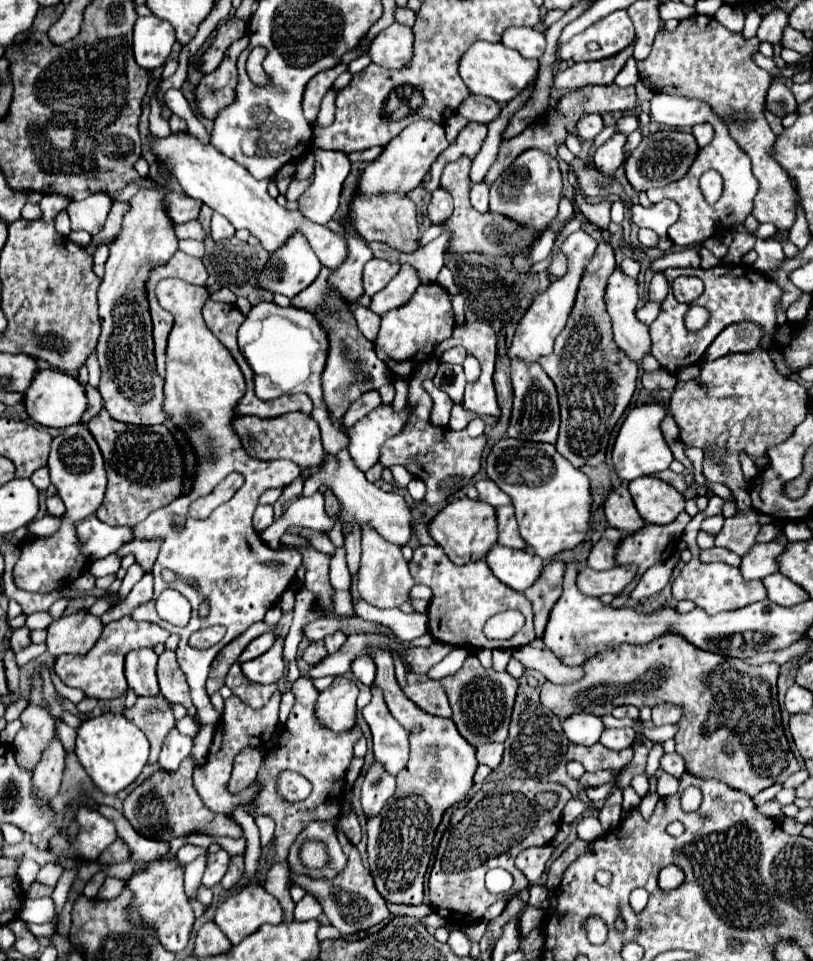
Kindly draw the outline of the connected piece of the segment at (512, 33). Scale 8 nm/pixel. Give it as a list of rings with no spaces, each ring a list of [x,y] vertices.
[[[510,27],[502,35],[502,45],[516,49],[522,57],[542,57],[546,41],[544,33],[534,27]]]

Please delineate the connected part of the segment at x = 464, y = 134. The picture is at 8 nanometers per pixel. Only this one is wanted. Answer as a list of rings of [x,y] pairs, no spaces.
[[[468,123],[466,129],[460,131],[458,139],[446,149],[446,153],[442,153],[438,157],[438,161],[432,165],[430,169],[431,179],[430,181],[424,183],[424,188],[433,192],[440,185],[440,176],[442,174],[442,169],[446,163],[450,161],[456,161],[460,155],[468,155],[470,159],[474,159],[482,147],[482,141],[486,137],[486,125],[474,125],[474,123]]]

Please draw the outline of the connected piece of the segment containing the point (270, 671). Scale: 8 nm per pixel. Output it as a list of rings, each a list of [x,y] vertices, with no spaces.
[[[278,639],[274,647],[266,651],[262,657],[246,661],[240,667],[242,667],[242,673],[254,683],[276,683],[284,673],[282,639]]]

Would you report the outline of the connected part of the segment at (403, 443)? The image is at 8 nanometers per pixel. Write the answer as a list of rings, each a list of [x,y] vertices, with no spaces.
[[[426,361],[416,371],[416,375],[410,379],[408,403],[416,405],[416,409],[410,415],[404,431],[400,435],[388,439],[380,449],[380,463],[384,467],[386,467],[386,463],[400,463],[406,469],[410,469],[410,473],[414,477],[418,477],[426,483],[428,491],[426,491],[424,501],[428,505],[436,505],[436,503],[444,501],[446,497],[450,497],[452,493],[462,489],[472,479],[474,473],[478,473],[482,449],[486,445],[486,435],[470,437],[466,431],[452,431],[452,429],[446,429],[446,427],[434,427],[434,425],[428,423],[432,399],[422,389],[422,381],[426,379],[424,375],[434,375],[436,365],[438,365],[436,361]]]

